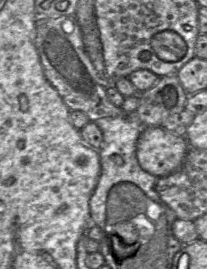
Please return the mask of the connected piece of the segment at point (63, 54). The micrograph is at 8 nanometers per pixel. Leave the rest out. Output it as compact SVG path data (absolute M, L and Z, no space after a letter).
M62 16L56 19L36 18L35 21L35 47L37 49L43 72L48 82L55 88L65 105L70 110L79 110L87 115L90 122L100 118L124 116L121 107L113 105L107 98L106 87L109 84L102 82L102 76L97 73L84 49L82 33L75 17Z

